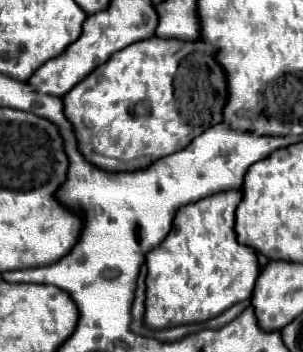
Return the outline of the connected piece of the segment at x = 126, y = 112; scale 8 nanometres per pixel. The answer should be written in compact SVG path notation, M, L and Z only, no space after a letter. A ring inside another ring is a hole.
M149 38L149 40L141 40L141 42L131 44L121 52L115 52L109 62L95 68L85 80L81 80L77 86L73 86L63 96L63 114L73 124L77 144L79 144L79 152L83 154L83 158L87 162L91 162L93 166L97 166L97 168L101 168L105 172L133 172L133 170L141 170L141 168L151 166L155 160L159 160L163 156L169 156L169 154L173 154L177 150L183 150L195 136L199 136L207 128L219 124L221 122L221 104L223 102L225 102L225 74L221 72L219 64L213 60L213 52L209 52L207 44L201 44L199 40L197 42L181 42L181 40Z

